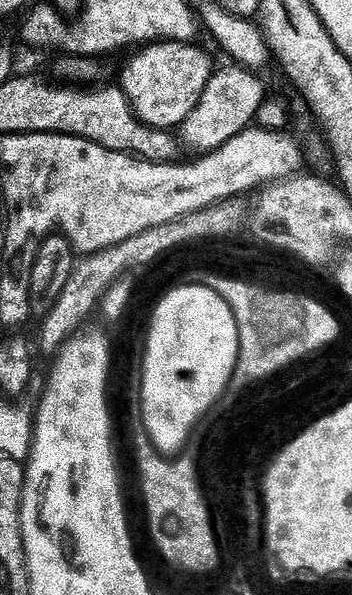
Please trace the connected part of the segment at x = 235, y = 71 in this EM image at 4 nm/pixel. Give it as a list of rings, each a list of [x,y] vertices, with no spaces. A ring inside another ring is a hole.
[[[228,64],[225,70],[217,69],[206,84],[206,92],[198,100],[194,112],[178,128],[178,138],[201,155],[217,150],[226,140],[238,136],[255,123],[258,108],[264,102],[266,91],[259,73],[239,64]]]

